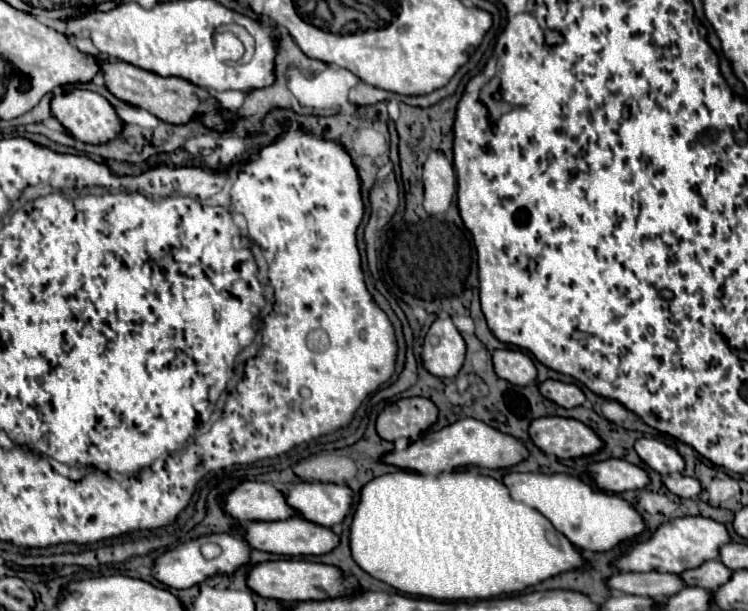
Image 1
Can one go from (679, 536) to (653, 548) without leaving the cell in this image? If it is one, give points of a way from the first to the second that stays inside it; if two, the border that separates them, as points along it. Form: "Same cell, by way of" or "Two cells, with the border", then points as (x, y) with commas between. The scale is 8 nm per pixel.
Same cell, by way of (665, 541)

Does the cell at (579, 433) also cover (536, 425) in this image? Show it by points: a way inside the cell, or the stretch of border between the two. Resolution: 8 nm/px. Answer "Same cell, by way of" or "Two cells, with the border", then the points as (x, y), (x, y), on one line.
Same cell, by way of (557, 424)

